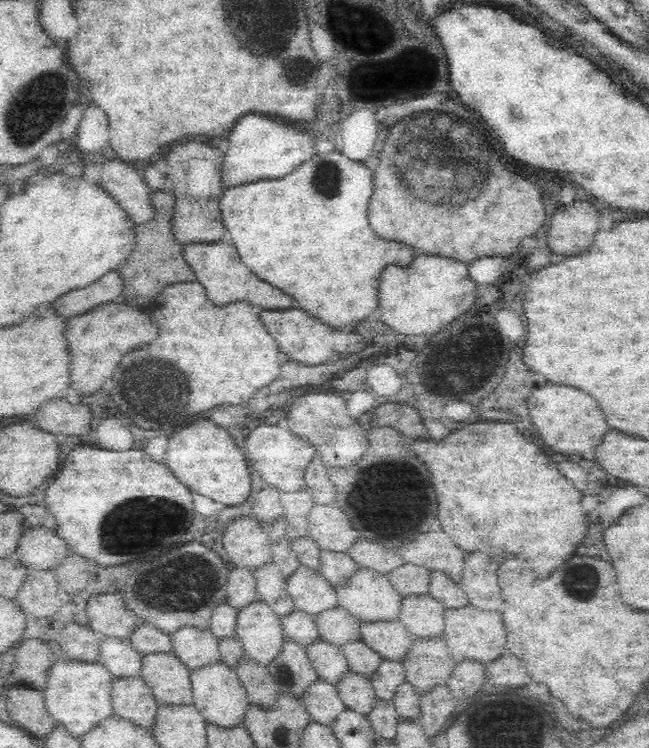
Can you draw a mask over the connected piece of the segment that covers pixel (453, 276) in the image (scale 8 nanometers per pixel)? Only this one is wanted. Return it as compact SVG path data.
M420 254L408 268L388 266L378 280L380 320L398 334L434 334L475 300L477 285L468 278L467 264Z

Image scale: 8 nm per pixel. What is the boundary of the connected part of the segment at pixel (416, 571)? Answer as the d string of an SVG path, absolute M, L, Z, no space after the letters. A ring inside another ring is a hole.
M402 564L385 573L388 582L402 596L428 592L428 570L416 564Z

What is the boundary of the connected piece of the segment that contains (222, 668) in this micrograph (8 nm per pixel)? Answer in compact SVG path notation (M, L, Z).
M219 660L208 666L191 669L192 705L196 707L200 716L208 723L214 723L224 728L242 725L244 712L249 703L248 695L236 676L235 669L231 669Z

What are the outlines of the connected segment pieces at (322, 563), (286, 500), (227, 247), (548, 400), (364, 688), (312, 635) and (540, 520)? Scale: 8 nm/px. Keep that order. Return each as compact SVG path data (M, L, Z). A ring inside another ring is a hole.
M319 551L319 564L317 571L330 583L332 588L348 582L348 579L356 570L357 563L347 556L346 552Z
M298 490L298 492L282 492L280 502L283 506L283 518L286 518L289 538L294 538L307 534L308 510L314 506L312 496L308 490Z
M225 238L208 243L184 243L180 246L180 255L192 271L194 280L204 287L204 295L208 302L222 306L228 302L246 300L250 304L256 304L262 308L272 308L272 310L292 308L292 300L288 300L288 296L284 296L284 292L280 292L278 288L272 288L270 284L264 284L262 280L252 276L252 272L248 272L248 268L244 268L240 257L236 254L236 249L232 248L232 244Z
M546 384L532 390L525 404L528 406L532 424L536 424L540 430L542 442L562 454L584 452L588 448L594 448L596 444L600 444L604 432L608 430L608 426L604 424L604 416L596 406L596 402L592 400L592 396L588 396L584 390L578 390L578 388Z
M346 671L335 684L341 702L346 709L366 714L377 700L367 675Z
M294 609L288 614L279 615L279 621L283 634L303 647L319 640L319 634L310 613Z
M472 422L440 440L407 440L407 449L426 464L438 502L436 520L440 530L446 532L460 550L472 552L472 548L496 544L506 552L520 552L520 556L528 556L530 562L538 562L542 578L574 554L576 544L582 540L586 530L586 514L580 506L580 494L540 448L522 438L514 424Z

